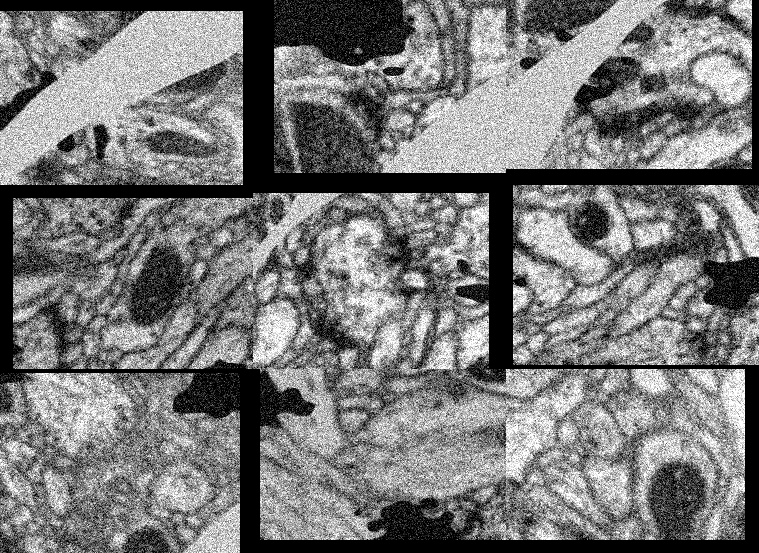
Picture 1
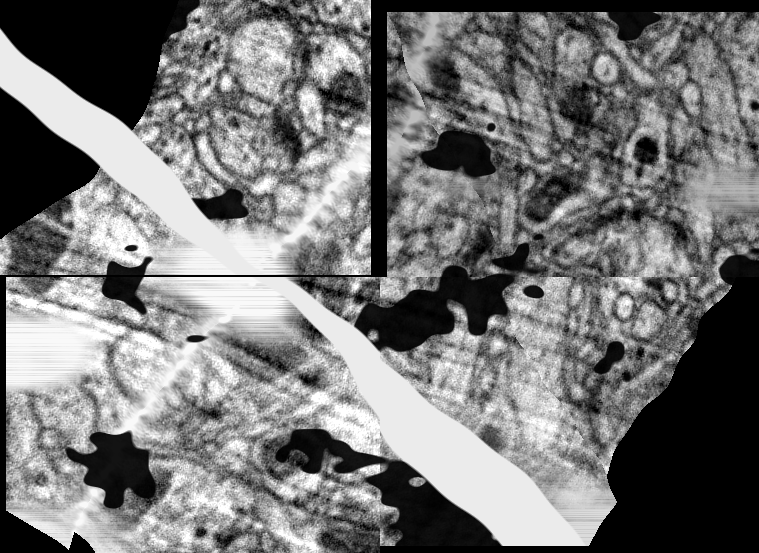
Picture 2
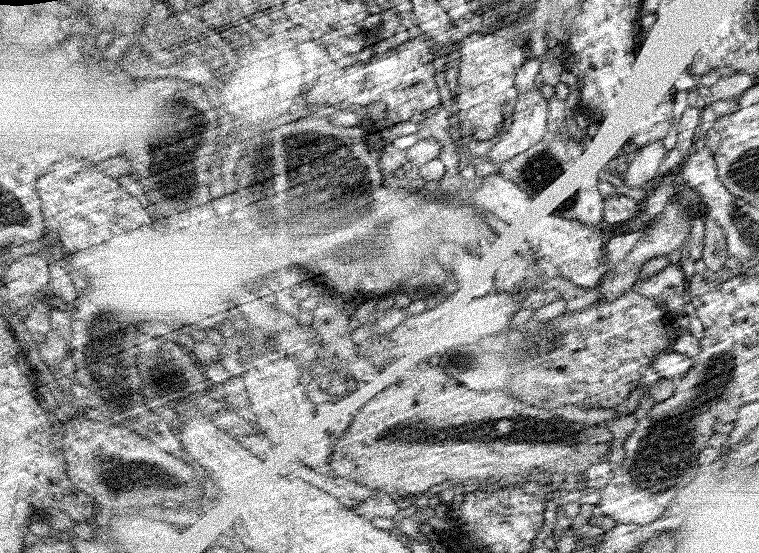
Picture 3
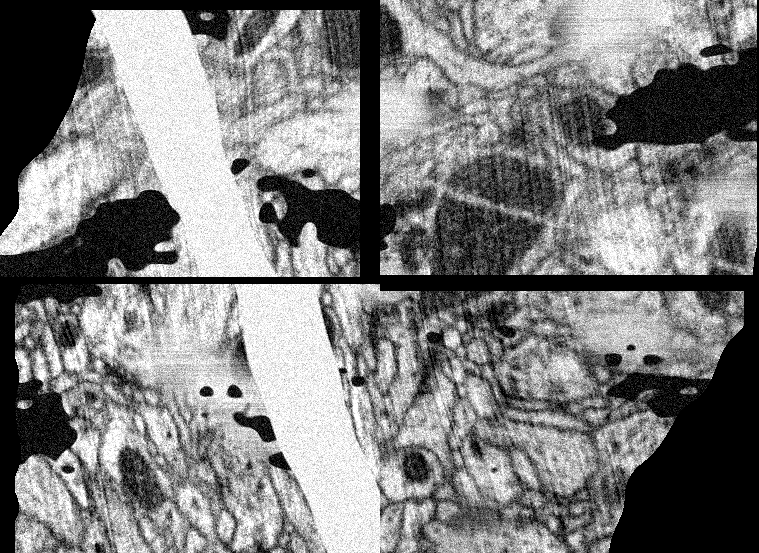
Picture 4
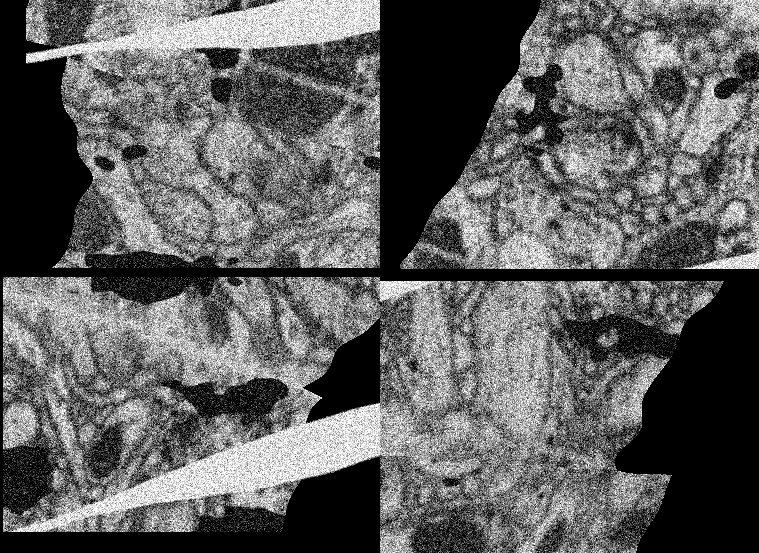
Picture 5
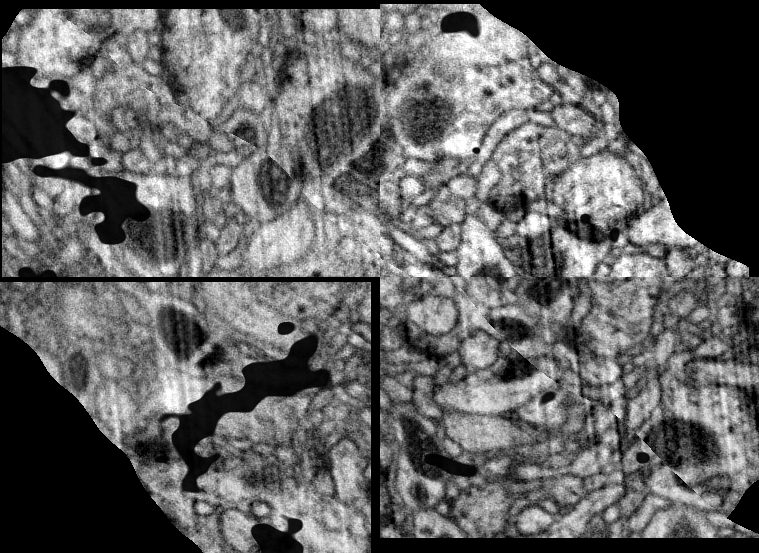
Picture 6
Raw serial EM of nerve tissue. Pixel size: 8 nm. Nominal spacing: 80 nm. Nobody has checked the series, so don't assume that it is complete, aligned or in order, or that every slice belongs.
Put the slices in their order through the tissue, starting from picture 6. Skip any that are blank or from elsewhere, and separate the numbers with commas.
6, 2, 5, 4, 1, 3

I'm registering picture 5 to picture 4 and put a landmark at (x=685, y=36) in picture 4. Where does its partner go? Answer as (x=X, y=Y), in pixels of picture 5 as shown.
(x=162, y=249)

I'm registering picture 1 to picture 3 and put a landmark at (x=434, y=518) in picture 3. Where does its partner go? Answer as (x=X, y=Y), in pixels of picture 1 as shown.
(x=462, y=528)

